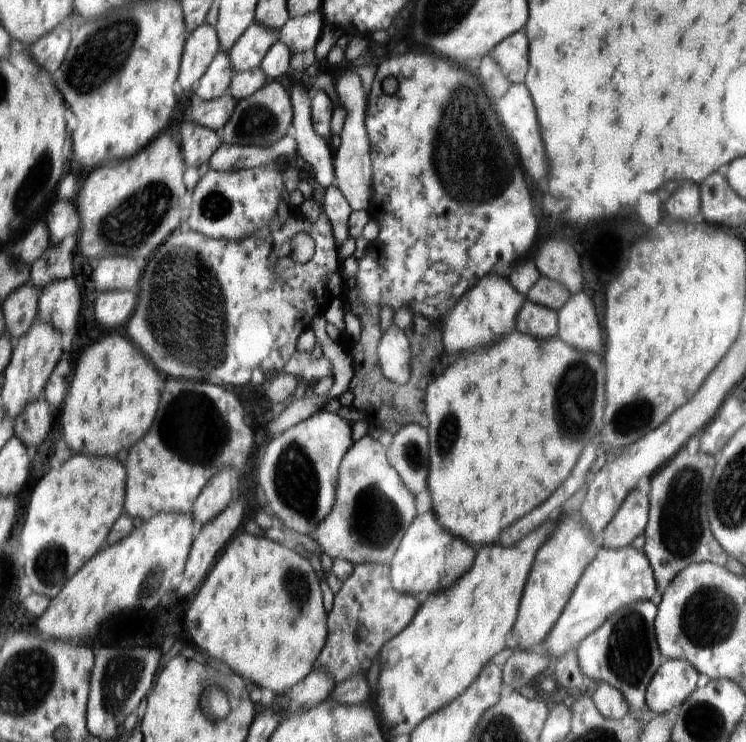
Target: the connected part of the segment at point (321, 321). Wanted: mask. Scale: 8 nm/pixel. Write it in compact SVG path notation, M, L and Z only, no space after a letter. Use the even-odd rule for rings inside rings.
M325 315L318 317L314 321L314 334L318 344L322 347L323 354L330 360L332 364L332 378L333 387L331 393L334 396L339 396L349 389L349 382L352 380L353 373L353 359L348 353L349 345L347 342L343 344L336 344L332 342L328 335L326 335Z

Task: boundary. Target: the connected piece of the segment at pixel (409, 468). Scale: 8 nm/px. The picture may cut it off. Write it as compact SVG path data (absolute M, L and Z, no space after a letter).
M418 424L402 426L390 444L387 455L401 475L402 482L410 491L426 497L430 461L428 456L428 434Z

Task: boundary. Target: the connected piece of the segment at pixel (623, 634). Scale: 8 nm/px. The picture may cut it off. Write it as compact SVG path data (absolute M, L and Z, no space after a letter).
M638 601L614 613L614 618L610 618L598 634L590 634L575 650L588 685L605 682L618 687L629 701L629 713L634 714L634 718L646 718L649 713L648 702L644 702L644 690L648 690L650 680L656 676L660 666L656 636L656 605L650 601Z

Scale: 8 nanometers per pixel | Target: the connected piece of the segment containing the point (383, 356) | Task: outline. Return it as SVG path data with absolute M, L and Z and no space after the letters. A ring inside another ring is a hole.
M392 324L382 332L377 346L378 362L387 379L393 383L406 382L410 374L410 344L404 331Z

